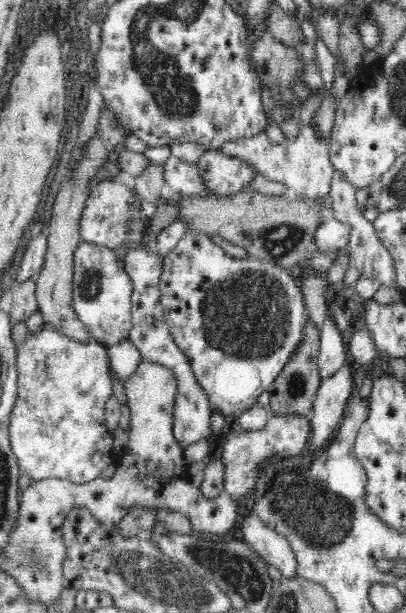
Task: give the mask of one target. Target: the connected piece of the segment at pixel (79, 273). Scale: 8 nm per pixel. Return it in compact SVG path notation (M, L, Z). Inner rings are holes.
M80 242L73 256L73 309L79 319L88 327L95 342L112 347L128 340L132 326L131 304L133 303L133 282L123 268L114 251L104 245Z

